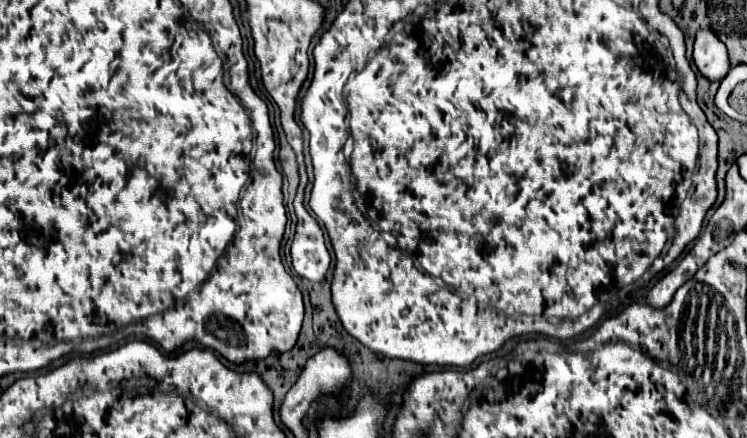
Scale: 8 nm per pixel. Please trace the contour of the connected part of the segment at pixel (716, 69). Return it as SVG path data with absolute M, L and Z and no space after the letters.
M698 30L694 42L694 62L708 80L724 78L730 70L726 44L710 30Z

